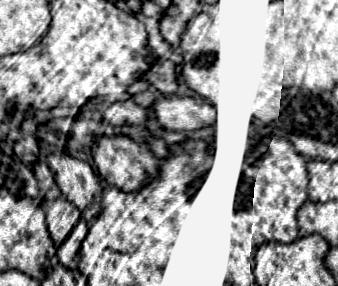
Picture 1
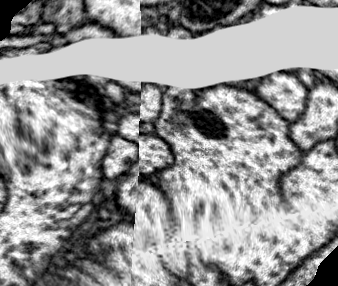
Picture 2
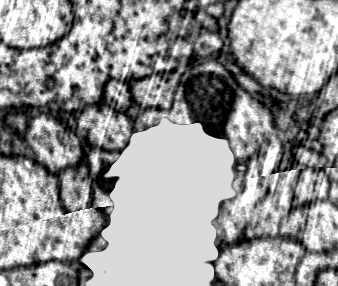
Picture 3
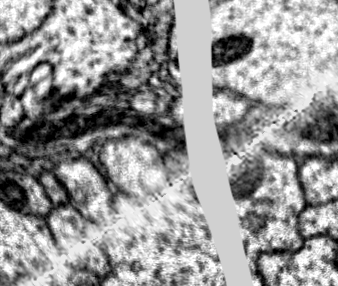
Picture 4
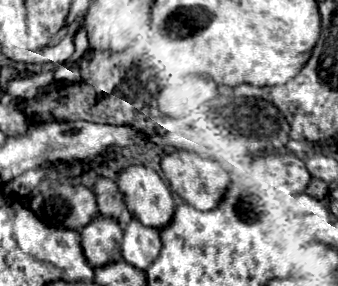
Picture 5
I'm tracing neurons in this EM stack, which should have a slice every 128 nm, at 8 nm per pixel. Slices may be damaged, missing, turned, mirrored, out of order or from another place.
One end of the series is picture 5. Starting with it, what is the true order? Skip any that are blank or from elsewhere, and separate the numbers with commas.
5, 4, 1, 2, 3

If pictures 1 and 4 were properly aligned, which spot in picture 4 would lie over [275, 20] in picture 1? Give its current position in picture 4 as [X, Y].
[267, 5]

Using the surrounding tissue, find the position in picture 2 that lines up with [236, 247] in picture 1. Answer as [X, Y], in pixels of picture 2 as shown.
[250, 170]

